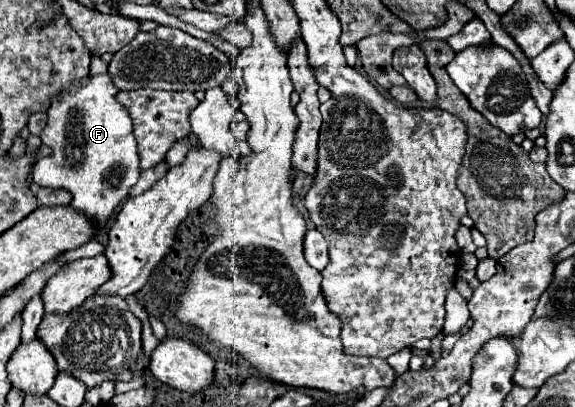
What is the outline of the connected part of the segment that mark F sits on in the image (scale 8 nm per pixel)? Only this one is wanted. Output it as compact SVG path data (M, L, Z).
M108 72L96 76L88 74L64 86L52 100L48 124L40 132L42 144L52 148L52 156L42 158L32 170L32 180L36 184L68 190L72 194L70 206L88 214L100 226L106 224L140 176L140 156L132 134L132 118L116 100L118 92Z

